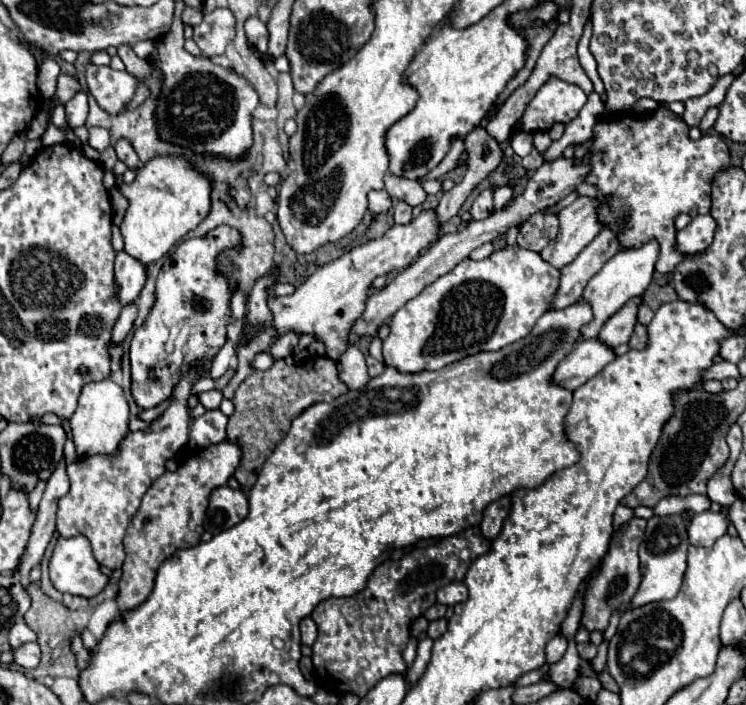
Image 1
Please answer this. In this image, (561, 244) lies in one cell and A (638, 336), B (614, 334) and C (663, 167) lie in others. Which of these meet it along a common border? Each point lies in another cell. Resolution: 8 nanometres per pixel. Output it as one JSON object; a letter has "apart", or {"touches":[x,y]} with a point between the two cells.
{"A":"apart","B":"apart","C":{"touches":[596,208]}}

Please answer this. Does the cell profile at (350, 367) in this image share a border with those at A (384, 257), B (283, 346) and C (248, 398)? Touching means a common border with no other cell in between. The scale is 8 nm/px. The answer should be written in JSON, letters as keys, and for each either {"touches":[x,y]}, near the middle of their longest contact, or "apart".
{"A":{"touches":[343,353]},"B":"apart","C":{"touches":[340,378]}}

